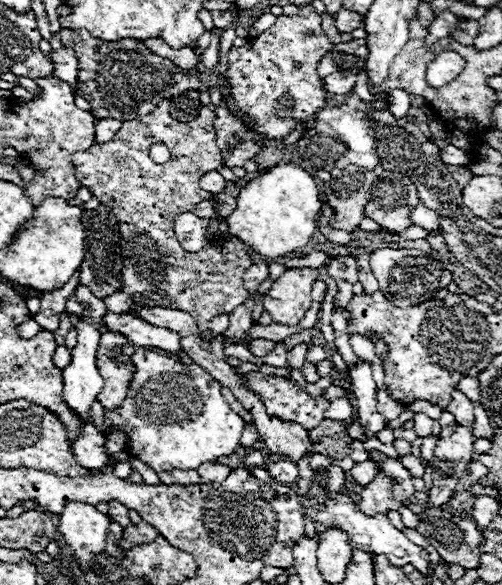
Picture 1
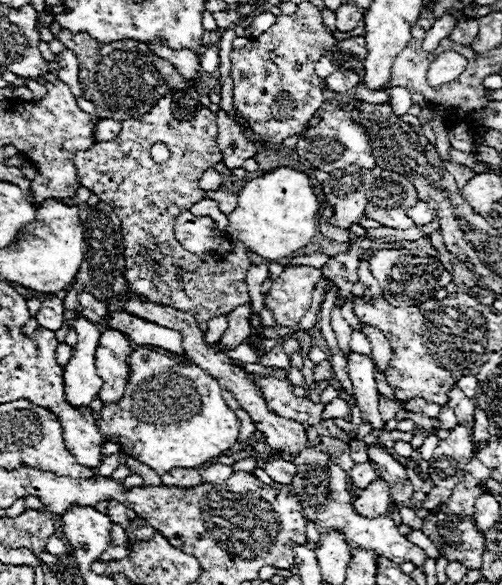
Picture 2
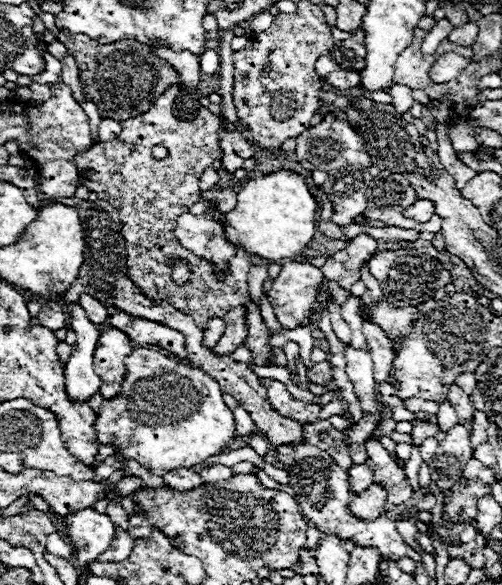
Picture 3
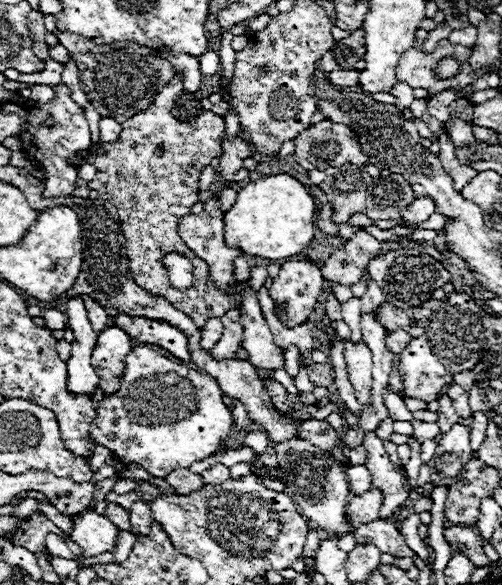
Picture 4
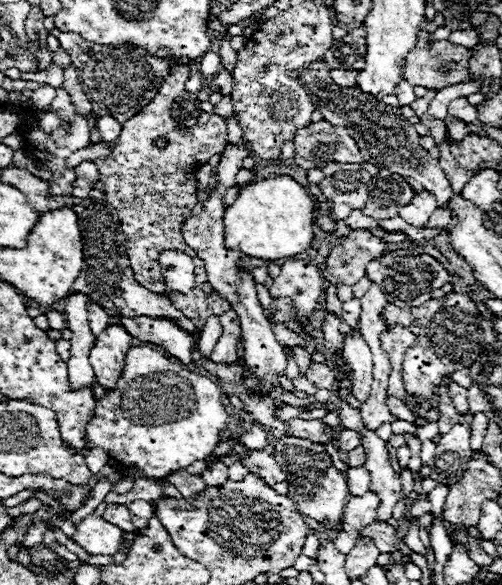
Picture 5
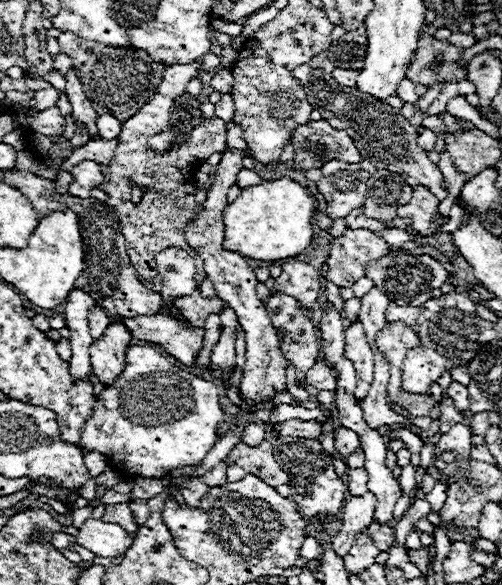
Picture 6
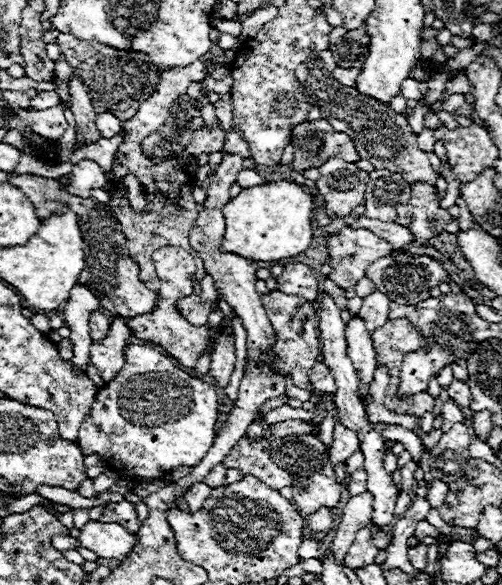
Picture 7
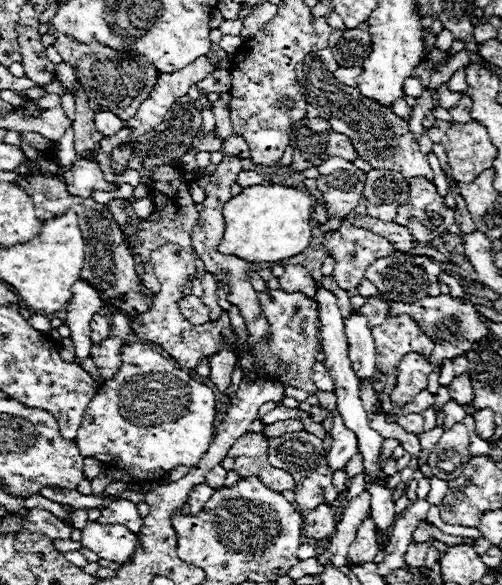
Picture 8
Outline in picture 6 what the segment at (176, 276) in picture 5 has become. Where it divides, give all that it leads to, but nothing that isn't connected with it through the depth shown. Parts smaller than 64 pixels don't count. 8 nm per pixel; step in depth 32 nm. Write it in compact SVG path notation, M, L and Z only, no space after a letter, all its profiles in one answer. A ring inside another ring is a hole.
M166 248L156 254L156 266L160 268L160 278L164 280L164 288L160 294L164 294L168 304L172 304L174 296L192 292L196 266L190 254L178 248Z

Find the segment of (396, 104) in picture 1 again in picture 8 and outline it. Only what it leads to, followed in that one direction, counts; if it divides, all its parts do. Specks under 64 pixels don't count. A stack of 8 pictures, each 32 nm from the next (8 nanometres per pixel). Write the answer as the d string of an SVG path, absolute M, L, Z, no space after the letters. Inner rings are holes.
M406 78L404 80L404 96L412 96L412 98L420 98L422 96L422 82L418 78Z

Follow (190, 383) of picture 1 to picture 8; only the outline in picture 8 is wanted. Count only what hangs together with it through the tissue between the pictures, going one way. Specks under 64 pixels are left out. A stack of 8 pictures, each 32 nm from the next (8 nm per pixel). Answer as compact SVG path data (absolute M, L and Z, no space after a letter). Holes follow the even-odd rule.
M126 344L122 356L126 366L99 387L84 414L76 438L80 454L96 456L120 482L152 482L176 466L196 466L216 432L216 392L174 368L148 344Z

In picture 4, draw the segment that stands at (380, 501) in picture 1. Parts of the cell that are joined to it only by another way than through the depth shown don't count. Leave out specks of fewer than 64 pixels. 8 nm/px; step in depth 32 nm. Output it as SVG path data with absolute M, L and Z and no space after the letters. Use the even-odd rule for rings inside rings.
M370 488L368 492L360 494L360 496L352 496L348 502L348 516L352 516L352 520L356 520L356 524L366 524L368 520L376 520L378 512L382 508L384 496L378 488Z

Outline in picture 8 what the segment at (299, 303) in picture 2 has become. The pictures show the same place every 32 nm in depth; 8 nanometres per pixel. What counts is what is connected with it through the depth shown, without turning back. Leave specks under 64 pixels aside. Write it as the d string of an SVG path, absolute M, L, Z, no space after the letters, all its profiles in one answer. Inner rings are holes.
M302 264L286 266L278 282L280 288L284 288L284 292L300 292L306 294L308 298L316 296L316 280L312 278L312 272Z

